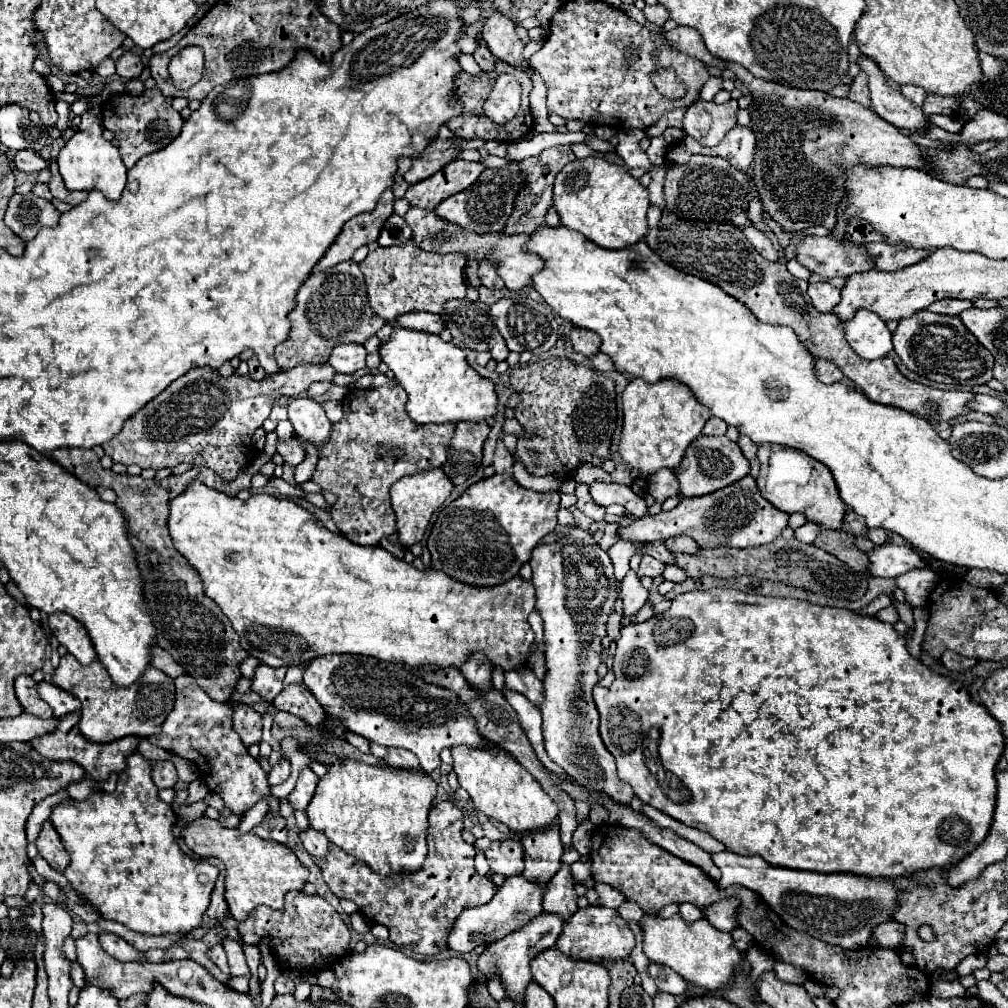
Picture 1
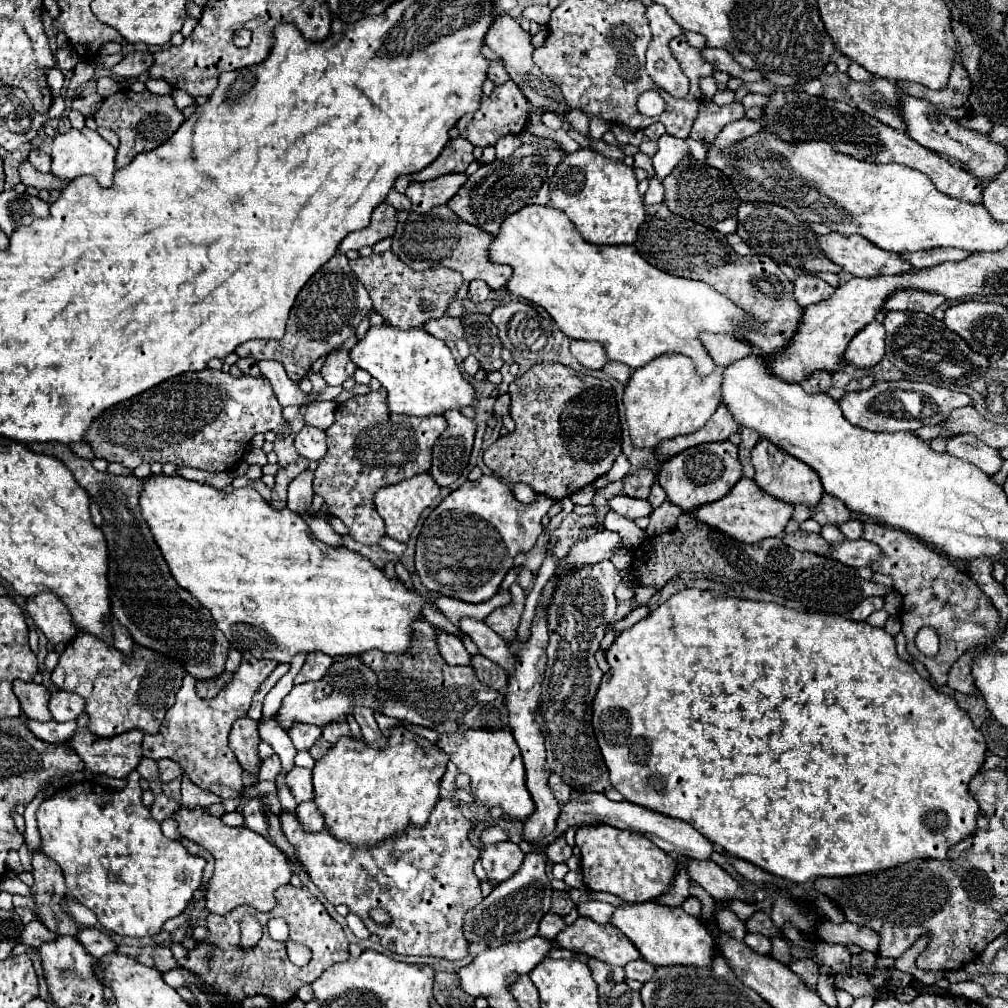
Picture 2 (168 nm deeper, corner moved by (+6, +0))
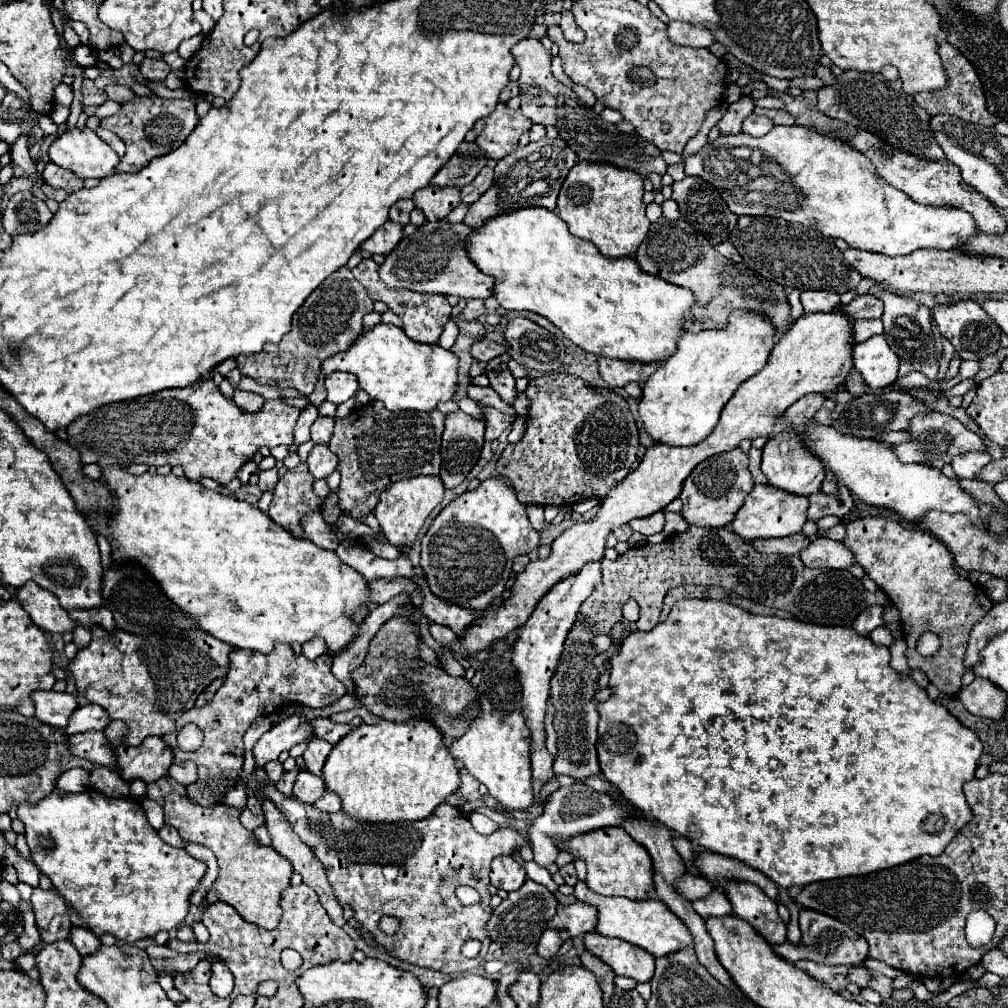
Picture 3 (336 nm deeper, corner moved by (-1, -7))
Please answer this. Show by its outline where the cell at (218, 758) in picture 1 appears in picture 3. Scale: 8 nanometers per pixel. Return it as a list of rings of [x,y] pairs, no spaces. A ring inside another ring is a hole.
[[[278,644],[270,654],[250,652],[250,650],[234,650],[230,654],[230,672],[216,692],[216,696],[202,708],[192,708],[184,712],[176,720],[176,728],[180,730],[184,724],[192,722],[204,732],[204,744],[196,752],[182,752],[176,744],[176,734],[166,734],[162,740],[172,748],[174,762],[192,760],[198,766],[198,780],[186,788],[188,798],[200,806],[214,806],[222,796],[214,794],[208,788],[210,778],[236,780],[242,774],[244,766],[244,744],[242,736],[250,728],[250,724],[262,716],[276,712],[282,704],[304,704],[310,708],[324,708],[336,702],[346,690],[344,684],[334,680],[330,672],[330,654],[322,654],[314,662],[304,656],[296,656],[290,646]]]

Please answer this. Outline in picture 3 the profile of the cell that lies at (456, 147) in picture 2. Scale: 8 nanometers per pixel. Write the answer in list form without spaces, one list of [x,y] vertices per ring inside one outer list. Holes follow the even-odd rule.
[[[462,142],[458,152],[430,180],[432,186],[464,188],[486,166],[486,154],[474,142]]]

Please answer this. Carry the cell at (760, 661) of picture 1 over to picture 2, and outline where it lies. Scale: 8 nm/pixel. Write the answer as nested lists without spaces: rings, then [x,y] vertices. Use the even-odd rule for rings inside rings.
[[[685,589],[673,597],[669,597],[663,605],[659,605],[655,611],[649,613],[649,617],[641,619],[639,623],[635,623],[633,627],[621,631],[613,645],[607,649],[605,653],[607,661],[609,661],[609,673],[603,677],[601,687],[593,699],[593,729],[595,729],[595,737],[601,749],[601,755],[605,759],[605,765],[609,769],[609,779],[611,785],[625,795],[627,801],[653,809],[657,813],[663,815],[673,815],[675,819],[681,819],[689,825],[693,825],[705,839],[709,839],[713,845],[723,847],[729,855],[735,855],[739,859],[745,859],[765,871],[769,871],[771,875],[777,875],[781,879],[787,879],[789,883],[813,883],[815,877],[845,877],[845,875],[855,875],[855,873],[873,873],[879,869],[891,869],[893,865],[901,865],[907,863],[911,859],[943,859],[949,851],[949,847],[953,847],[955,843],[959,843],[963,837],[967,837],[971,833],[971,829],[975,829],[975,817],[977,817],[977,803],[973,801],[971,793],[969,793],[969,781],[971,777],[981,769],[983,761],[985,761],[985,737],[981,731],[977,731],[973,727],[973,721],[969,719],[969,715],[965,715],[963,709],[957,707],[955,699],[939,693],[937,689],[933,689],[933,685],[925,679],[919,677],[919,673],[909,665],[903,663],[897,657],[895,651],[895,641],[889,633],[885,633],[879,627],[871,627],[869,623],[855,623],[851,619],[839,617],[839,615],[823,615],[823,613],[807,613],[807,611],[795,611],[795,609],[787,609],[783,605],[777,603],[761,603],[761,601],[743,601],[737,597],[727,597],[727,595],[717,595],[713,591],[701,591],[701,589]]]

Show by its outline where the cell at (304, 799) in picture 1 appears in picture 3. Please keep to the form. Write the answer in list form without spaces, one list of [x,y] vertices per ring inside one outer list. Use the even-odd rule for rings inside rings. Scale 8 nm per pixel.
[[[300,770],[298,778],[294,782],[294,796],[306,804],[314,804],[322,794],[324,794],[326,786],[324,780],[320,776],[314,776],[308,770]]]

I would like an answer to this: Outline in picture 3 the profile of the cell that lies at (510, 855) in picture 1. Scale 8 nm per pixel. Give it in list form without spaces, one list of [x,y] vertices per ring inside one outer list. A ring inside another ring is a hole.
[[[496,856],[492,860],[490,882],[496,888],[502,888],[506,892],[518,890],[524,884],[524,880],[526,880],[526,870],[512,856]]]

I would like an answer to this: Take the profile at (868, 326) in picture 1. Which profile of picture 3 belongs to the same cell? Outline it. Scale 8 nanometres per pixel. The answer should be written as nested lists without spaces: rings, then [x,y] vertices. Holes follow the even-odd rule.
[[[884,334],[872,336],[854,346],[854,366],[872,388],[884,388],[898,378],[898,356],[890,350]]]

